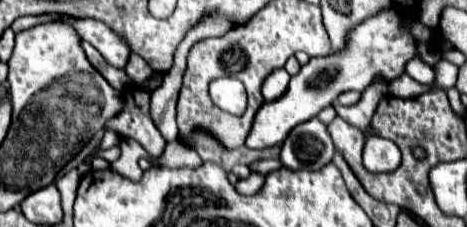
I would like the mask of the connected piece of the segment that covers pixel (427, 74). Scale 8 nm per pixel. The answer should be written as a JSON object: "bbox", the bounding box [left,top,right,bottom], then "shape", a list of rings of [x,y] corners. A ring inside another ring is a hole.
{"bbox":[406,58,436,86],"shape":[[[414,58],[414,60],[410,60],[406,64],[406,73],[412,76],[416,82],[424,84],[424,86],[432,86],[432,82],[436,80],[434,78],[434,70],[430,66],[426,66],[424,62],[420,62],[418,58]]]}

